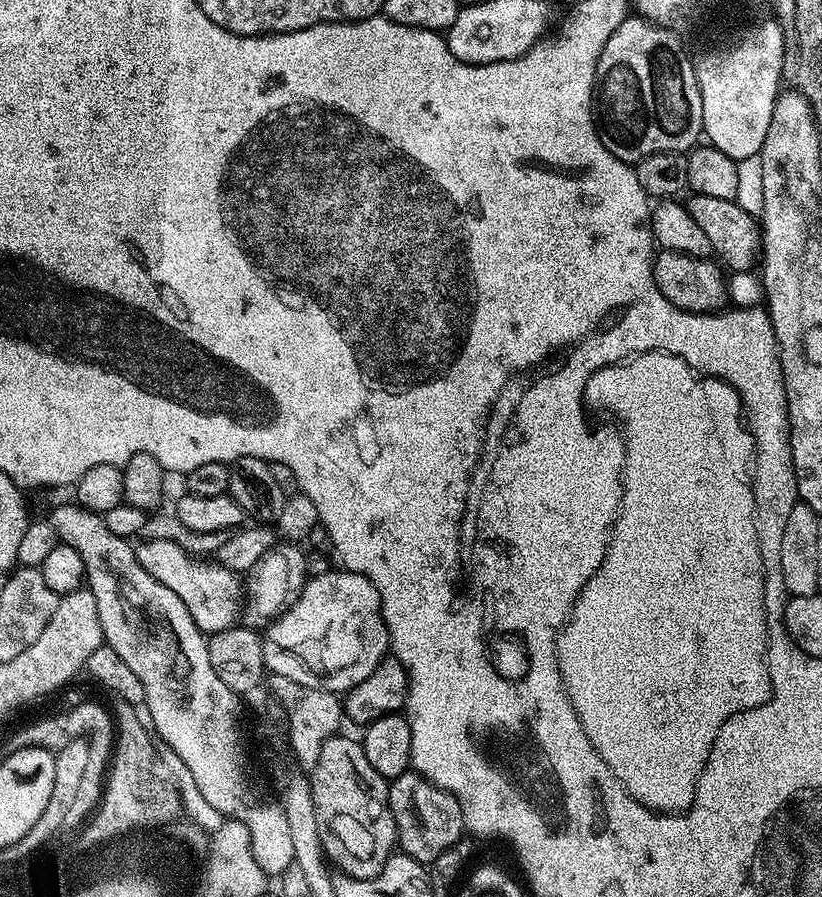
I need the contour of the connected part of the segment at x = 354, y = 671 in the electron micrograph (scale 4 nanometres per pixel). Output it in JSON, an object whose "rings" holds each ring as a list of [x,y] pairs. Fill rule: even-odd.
{"rings":[[[332,570],[322,574],[320,577],[311,577],[307,581],[301,596],[292,604],[296,607],[294,614],[290,616],[290,624],[294,622],[304,622],[310,632],[306,632],[304,638],[310,638],[314,632],[314,638],[322,640],[324,636],[330,636],[330,642],[314,642],[314,658],[308,658],[316,668],[324,670],[334,670],[340,666],[340,678],[338,682],[324,683],[323,688],[327,692],[337,694],[347,694],[351,692],[354,686],[366,682],[370,674],[389,655],[390,641],[388,639],[388,627],[384,621],[383,614],[380,613],[380,595],[378,590],[371,584],[368,579],[357,572],[347,570]]]}

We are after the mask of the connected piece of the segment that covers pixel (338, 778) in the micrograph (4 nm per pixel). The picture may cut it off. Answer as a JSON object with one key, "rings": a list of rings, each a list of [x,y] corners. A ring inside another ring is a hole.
{"rings":[[[337,734],[328,739],[322,746],[315,764],[310,768],[310,779],[314,811],[317,815],[318,834],[324,854],[333,865],[341,868],[345,877],[353,880],[369,880],[381,875],[387,869],[388,859],[393,856],[397,847],[396,823],[394,814],[388,805],[389,781],[384,779],[374,766],[370,766],[370,758],[366,758],[363,743],[359,739],[351,740],[345,734]]]}

